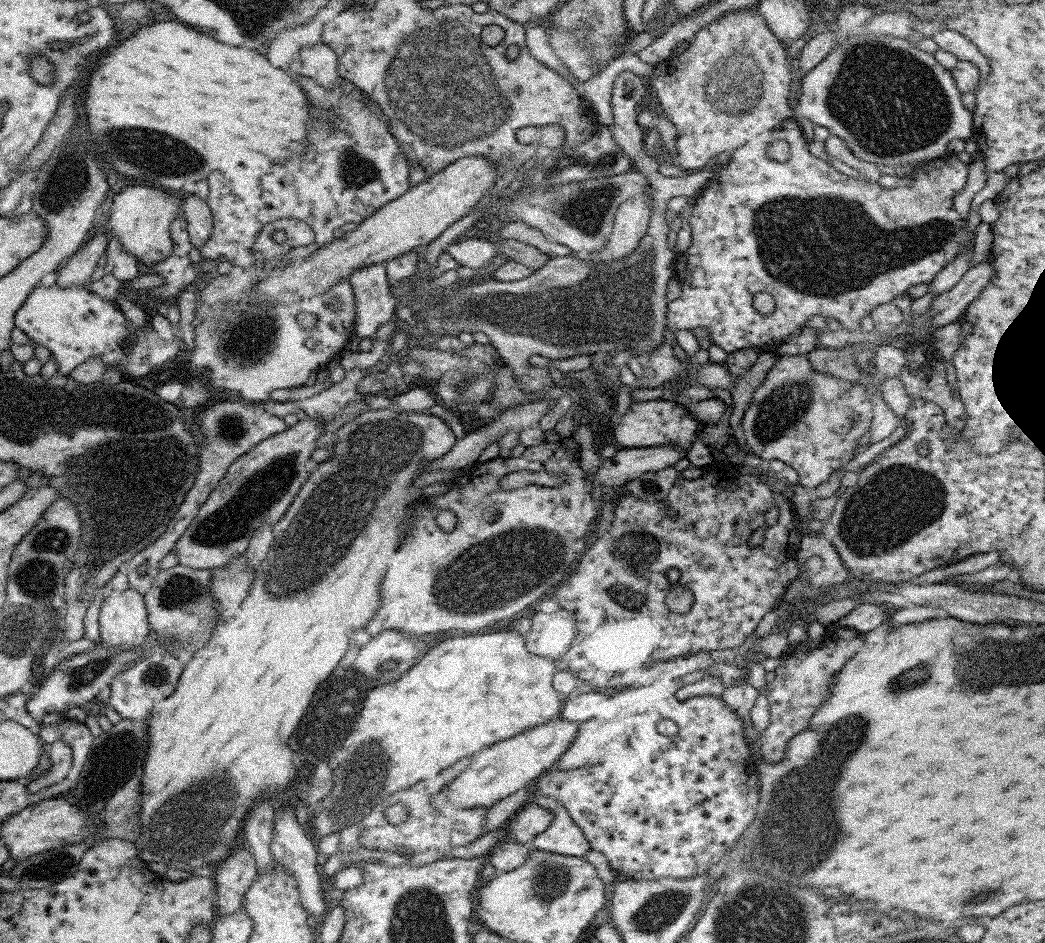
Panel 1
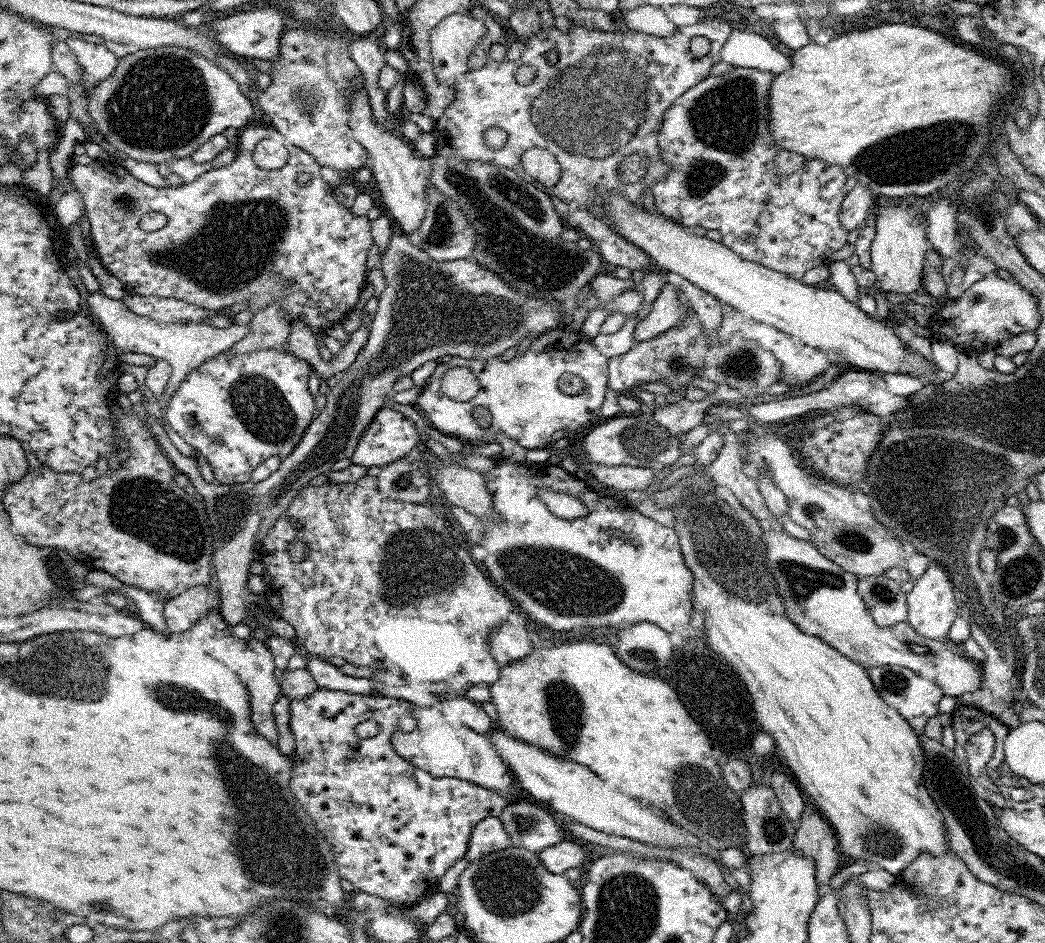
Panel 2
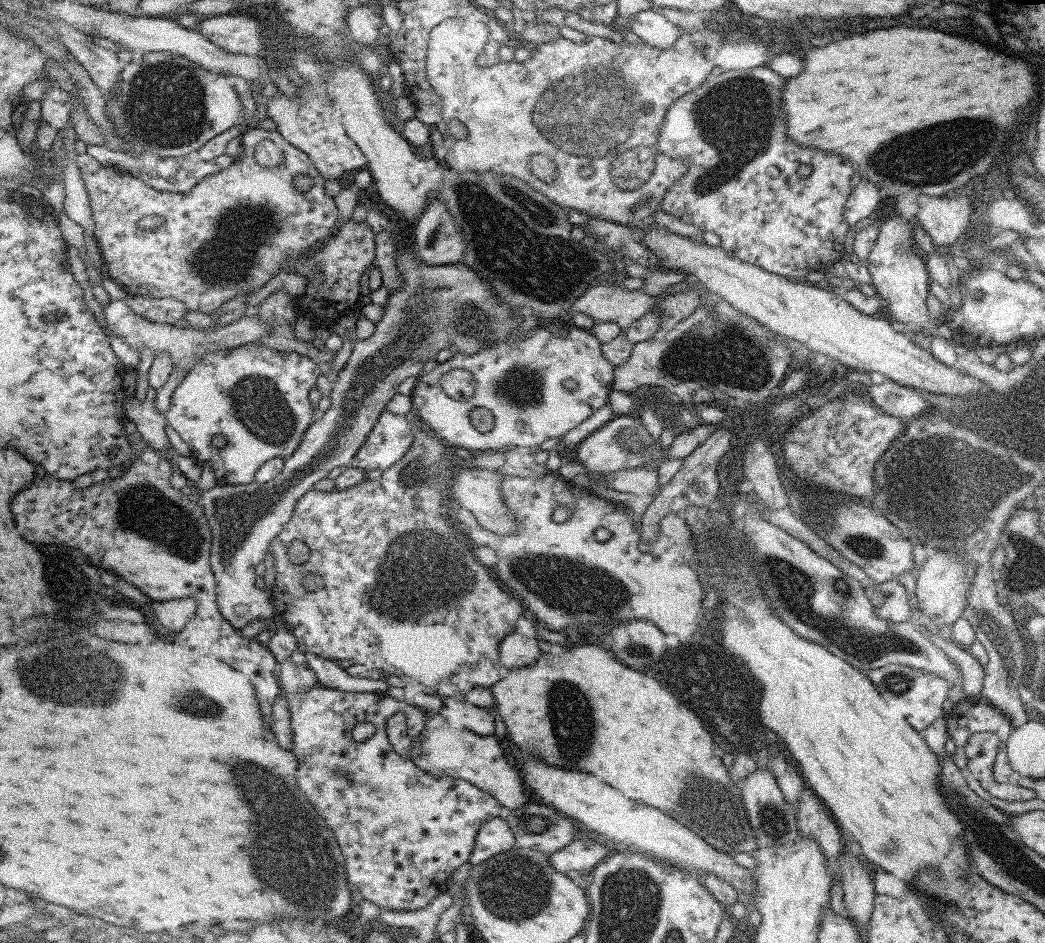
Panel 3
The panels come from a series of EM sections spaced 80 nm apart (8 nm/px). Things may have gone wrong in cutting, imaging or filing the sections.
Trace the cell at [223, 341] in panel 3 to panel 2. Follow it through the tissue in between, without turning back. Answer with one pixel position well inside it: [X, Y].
[187, 346]

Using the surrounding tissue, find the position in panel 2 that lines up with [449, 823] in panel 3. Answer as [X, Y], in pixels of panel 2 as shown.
[449, 823]

